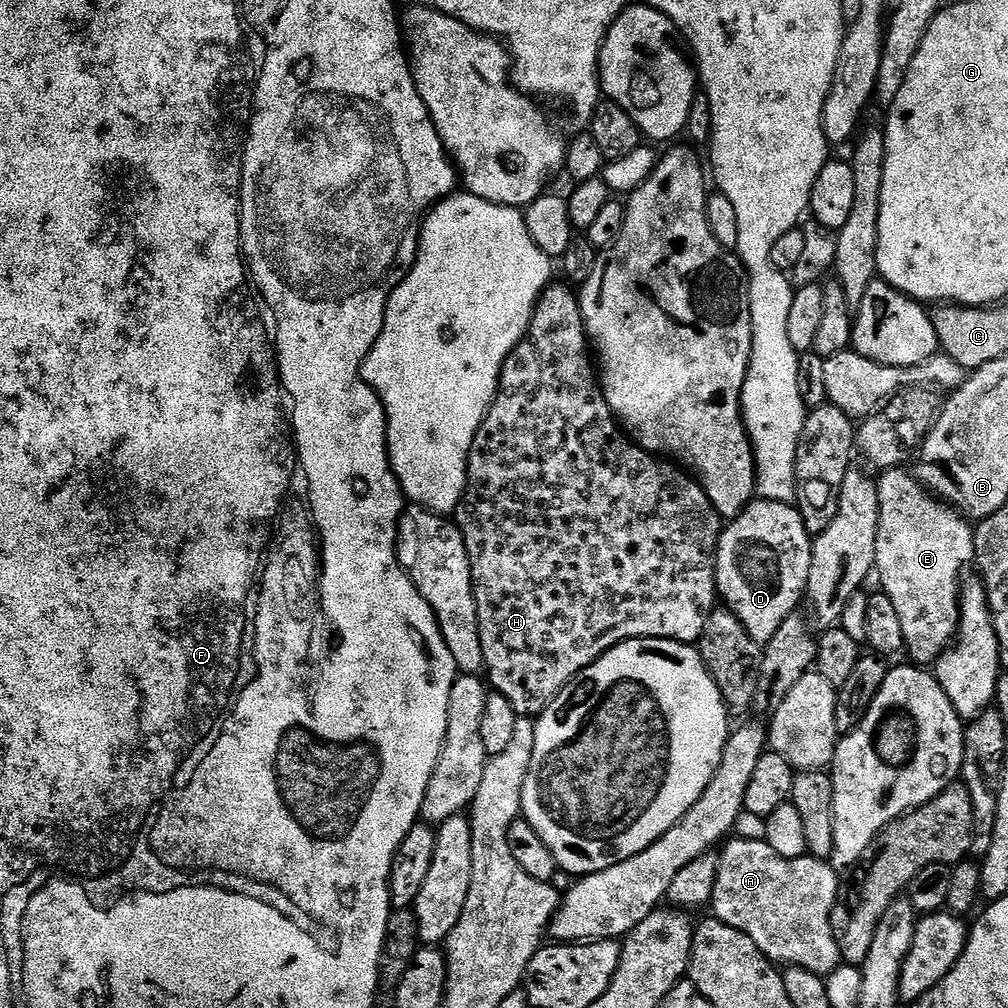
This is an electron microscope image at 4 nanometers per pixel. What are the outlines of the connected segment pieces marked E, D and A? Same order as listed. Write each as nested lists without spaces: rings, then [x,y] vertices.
[[[907,467],[881,471],[878,476],[878,542],[876,543],[875,575],[880,575],[879,587],[894,602],[902,622],[902,638],[906,656],[916,666],[932,666],[944,649],[955,641],[960,628],[960,590],[964,567],[976,559],[976,533],[973,525],[951,504],[929,492]]]
[[[753,499],[752,503],[738,516],[731,517],[721,527],[716,543],[716,591],[723,607],[728,608],[742,622],[746,634],[754,638],[758,645],[765,645],[778,634],[778,626],[786,622],[788,616],[805,599],[810,578],[810,558],[813,537],[808,535],[800,517],[800,509],[792,504],[773,500]]]
[[[732,838],[723,848],[724,853],[719,853],[716,865],[716,881],[710,901],[711,915],[726,926],[734,926],[734,930],[746,934],[754,946],[758,946],[758,950],[762,950],[762,954],[777,965],[805,968],[822,977],[839,968],[842,964],[840,951],[830,926],[830,914],[842,887],[842,880],[836,877],[839,876],[837,869],[829,861],[816,860],[807,854],[793,860],[782,858],[770,850],[765,840]]]

